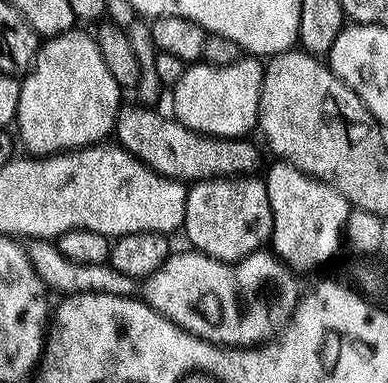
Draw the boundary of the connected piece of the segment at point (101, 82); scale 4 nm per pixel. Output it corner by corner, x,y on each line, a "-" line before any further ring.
78,31
49,37
20,80
16,136
21,147
23,144
30,151
27,153
38,158
103,143
113,133
118,118
120,89
116,78
108,74
93,35

